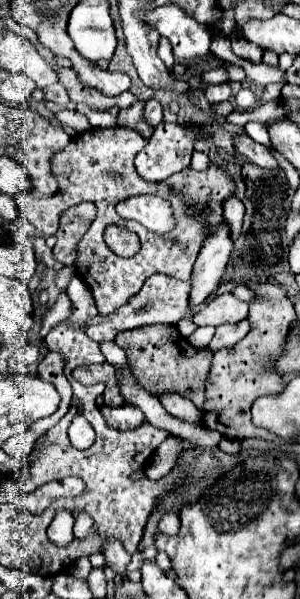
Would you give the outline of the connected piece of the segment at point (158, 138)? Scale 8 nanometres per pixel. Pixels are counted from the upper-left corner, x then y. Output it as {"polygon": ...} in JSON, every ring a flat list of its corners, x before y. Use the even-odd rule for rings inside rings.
{"polygon":[[159,123,147,143,147,147,135,157,135,167,137,173,143,175,147,181,163,181,169,175,189,167,191,161,191,151,195,141,205,141,209,139,209,133,203,131,197,125,179,125,179,123]]}

